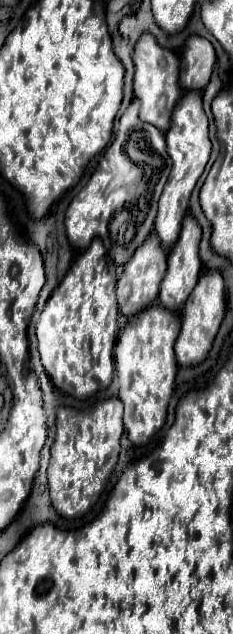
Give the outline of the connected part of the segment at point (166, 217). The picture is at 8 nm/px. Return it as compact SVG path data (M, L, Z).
M183 92L181 100L177 102L173 116L171 116L171 128L165 134L167 138L167 152L173 160L173 168L169 174L169 180L165 184L165 190L161 194L159 200L159 212L157 212L157 220L155 220L155 234L159 236L161 244L165 250L169 250L181 230L181 222L183 216L189 208L189 196L199 180L199 176L203 174L209 156L211 156L211 140L209 140L209 126L207 126L207 116L203 112L203 100L201 100L201 92Z

